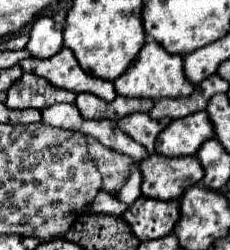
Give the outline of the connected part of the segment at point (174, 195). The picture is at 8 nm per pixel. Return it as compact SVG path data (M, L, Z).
M155 153L139 163L139 167L143 173L141 191L145 197L155 199L179 199L187 187L193 187L203 179L203 167L197 157L163 157Z

